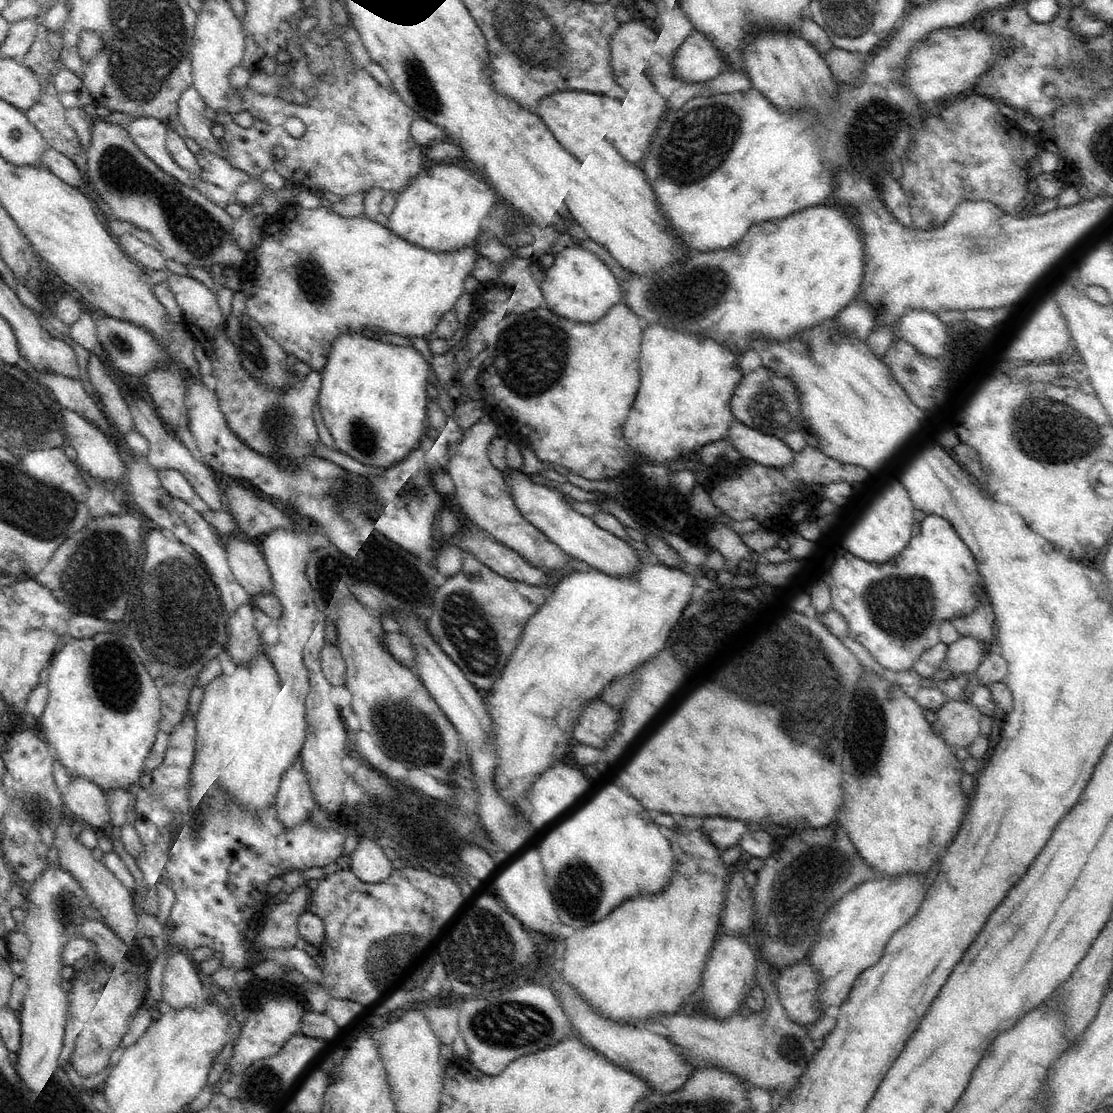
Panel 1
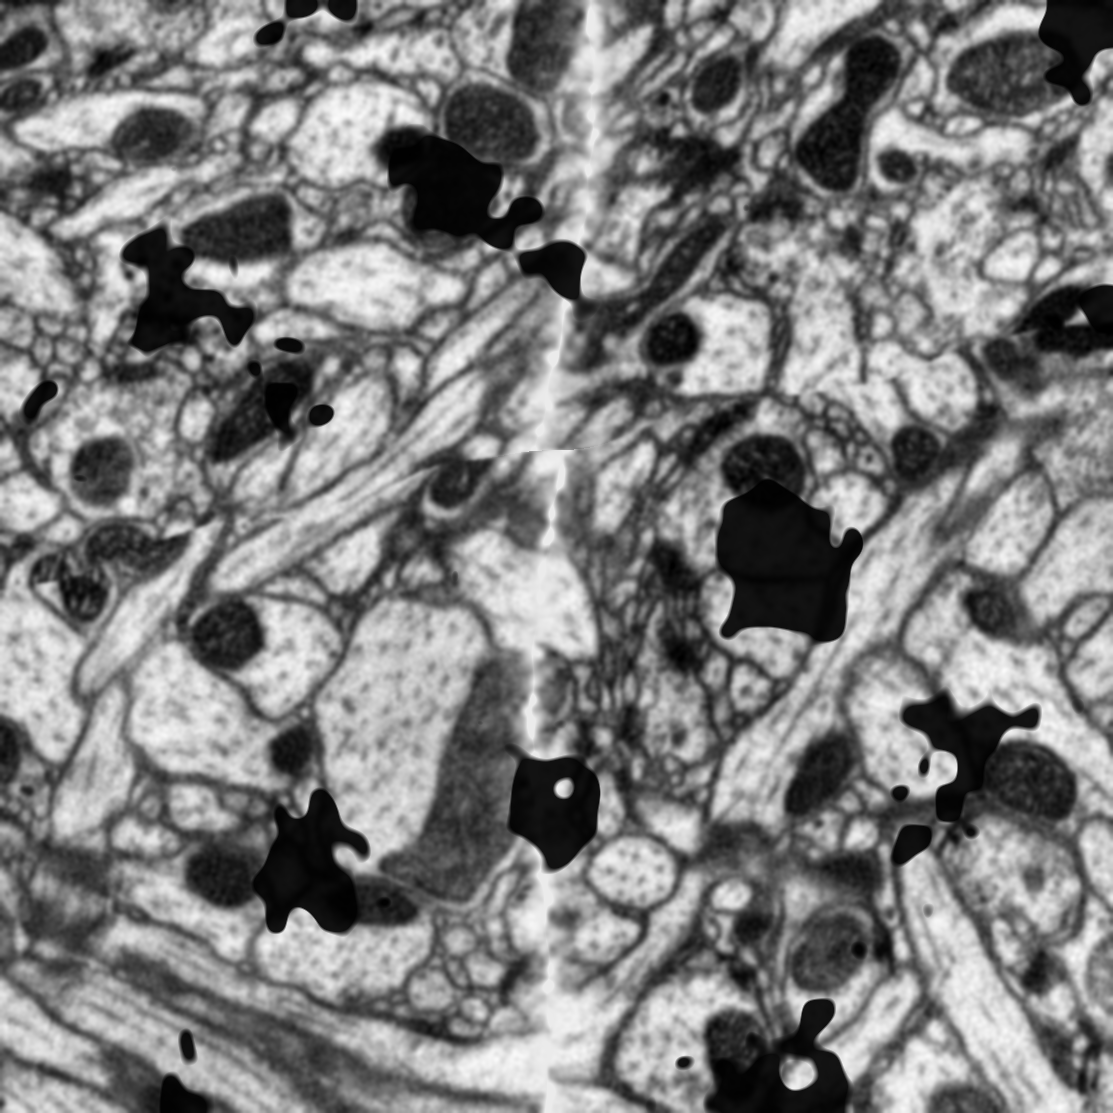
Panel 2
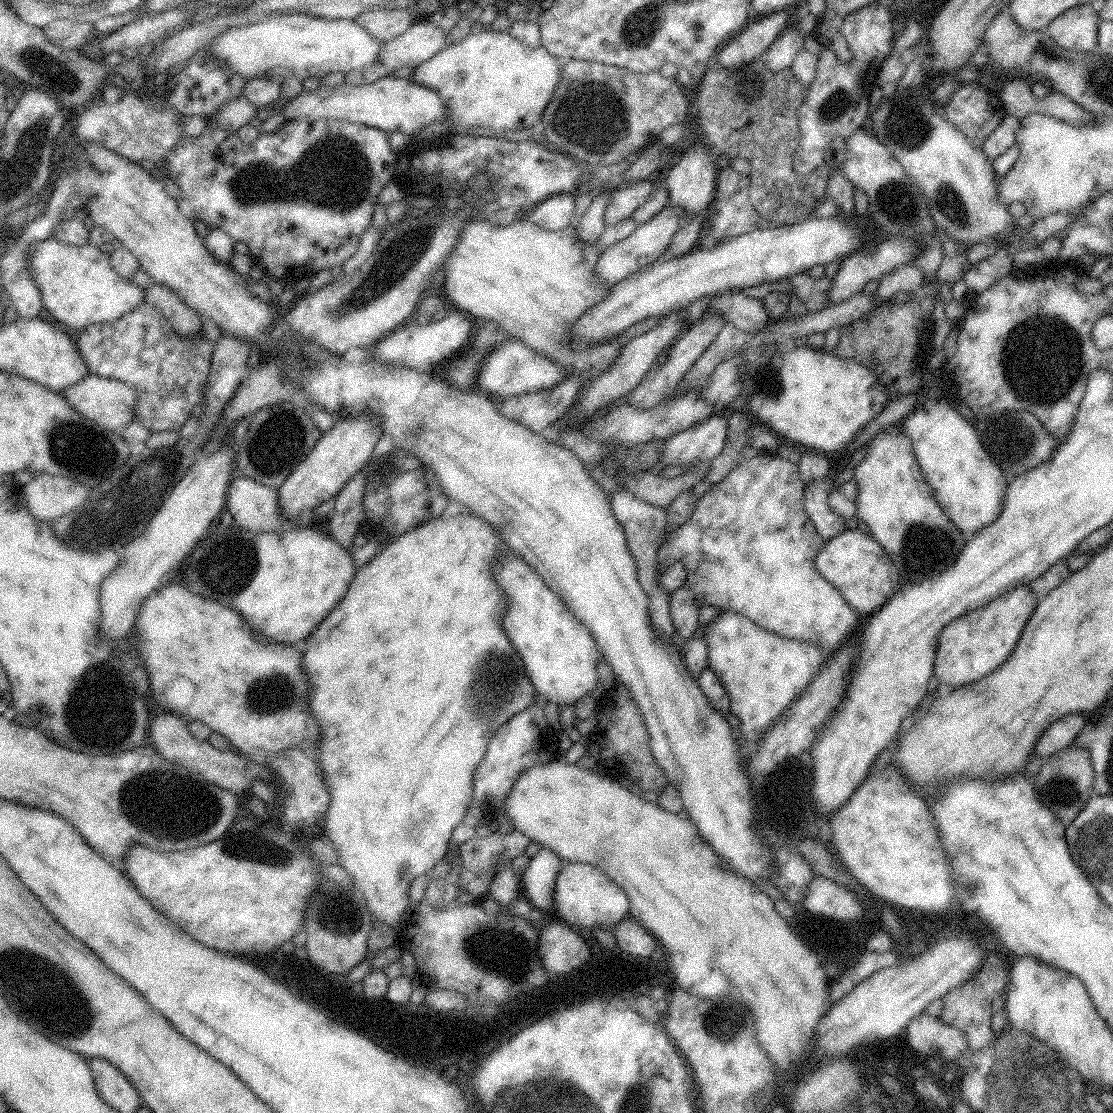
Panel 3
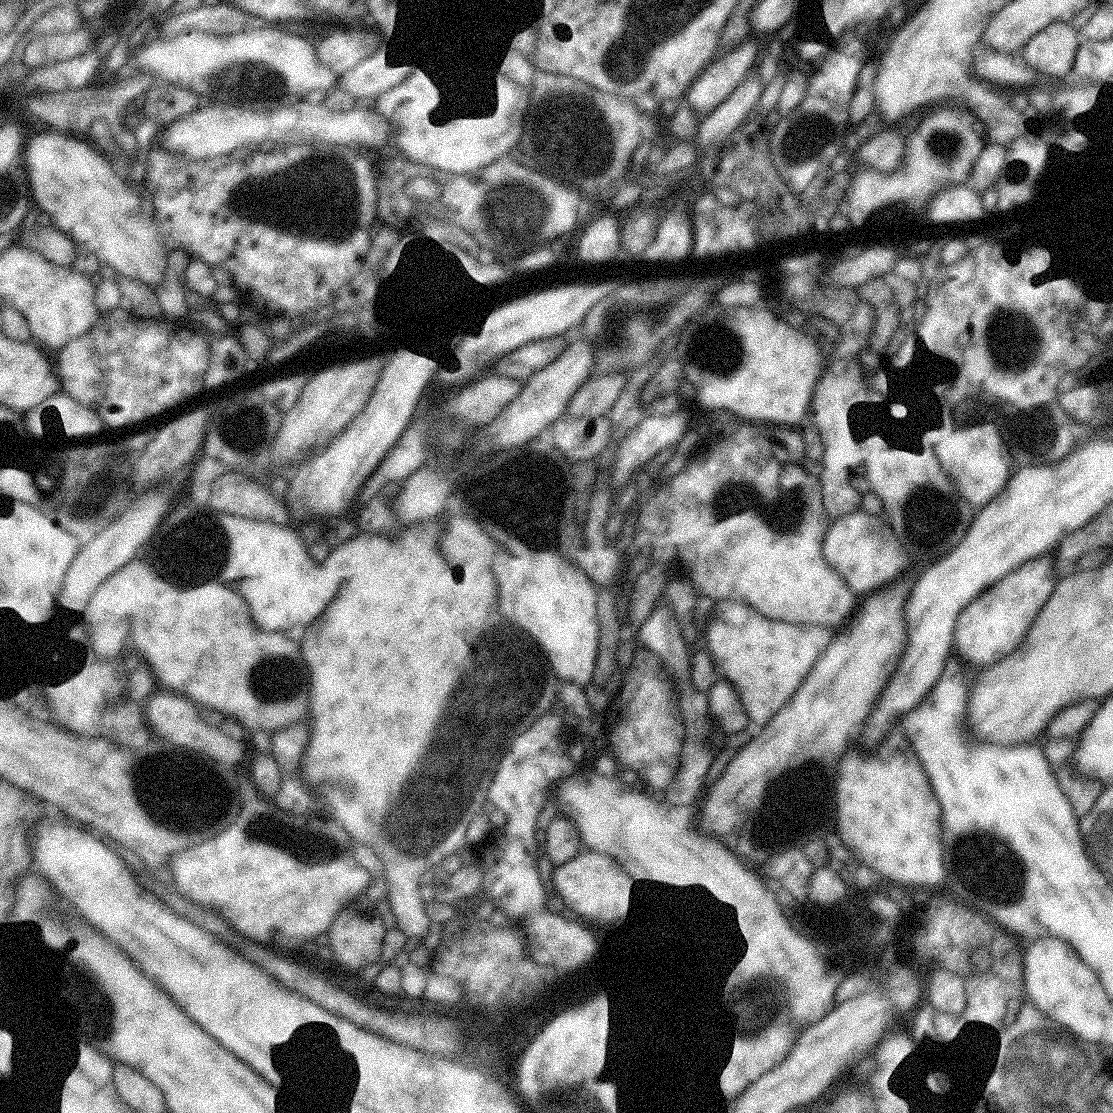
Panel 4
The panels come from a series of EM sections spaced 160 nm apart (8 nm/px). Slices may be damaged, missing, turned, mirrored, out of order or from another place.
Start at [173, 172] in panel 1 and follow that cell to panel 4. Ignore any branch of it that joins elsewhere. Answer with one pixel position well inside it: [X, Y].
[990, 164]

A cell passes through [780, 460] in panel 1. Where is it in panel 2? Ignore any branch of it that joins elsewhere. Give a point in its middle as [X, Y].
[715, 671]

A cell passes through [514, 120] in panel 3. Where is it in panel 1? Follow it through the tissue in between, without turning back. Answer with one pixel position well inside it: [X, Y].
[103, 713]

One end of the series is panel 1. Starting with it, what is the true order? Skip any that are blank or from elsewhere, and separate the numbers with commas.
1, 2, 4, 3

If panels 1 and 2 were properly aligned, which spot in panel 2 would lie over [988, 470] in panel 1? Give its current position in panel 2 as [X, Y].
[683, 977]

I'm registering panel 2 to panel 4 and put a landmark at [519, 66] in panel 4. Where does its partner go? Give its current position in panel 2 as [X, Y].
[434, 73]

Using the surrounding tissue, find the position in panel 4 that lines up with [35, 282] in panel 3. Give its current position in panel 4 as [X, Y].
[19, 302]

